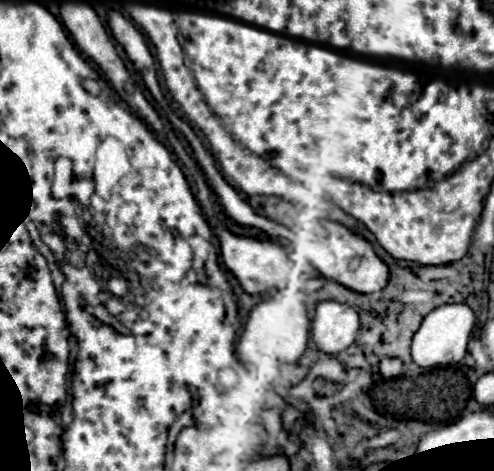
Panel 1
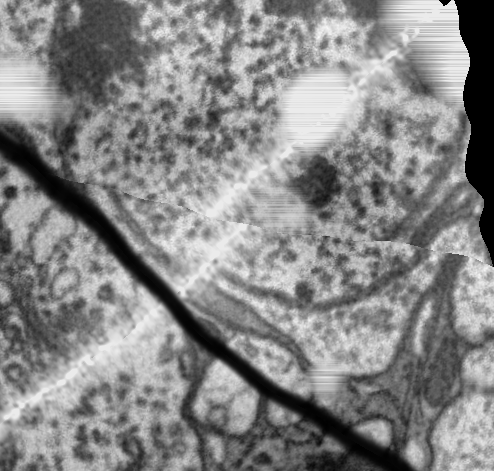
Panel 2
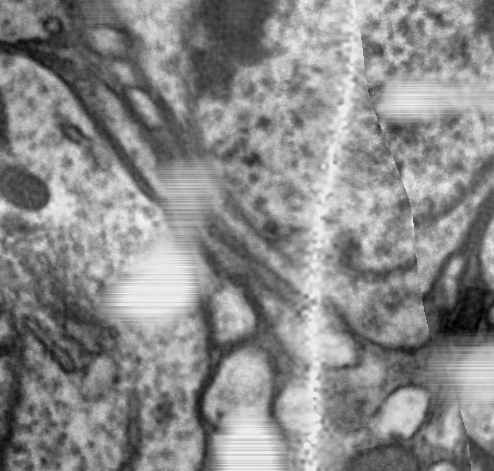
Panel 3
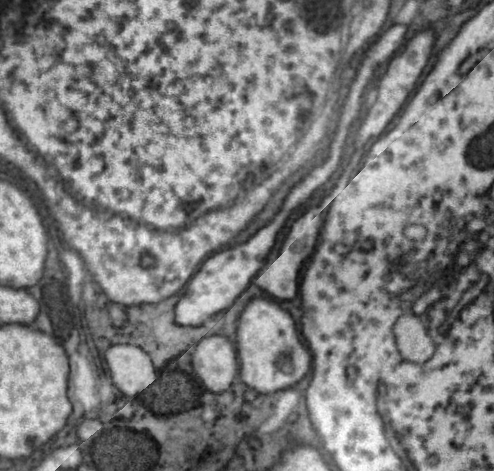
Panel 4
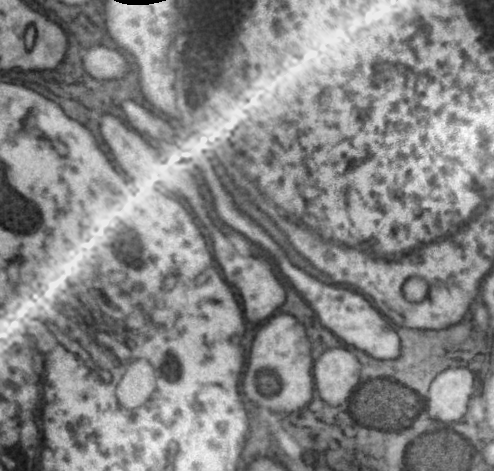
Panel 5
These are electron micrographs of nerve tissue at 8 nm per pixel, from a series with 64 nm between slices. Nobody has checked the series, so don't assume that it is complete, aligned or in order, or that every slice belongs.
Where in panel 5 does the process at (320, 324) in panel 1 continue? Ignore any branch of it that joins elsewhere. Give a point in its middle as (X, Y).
(337, 373)

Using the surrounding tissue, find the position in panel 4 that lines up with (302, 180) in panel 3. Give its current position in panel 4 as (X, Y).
(237, 116)

